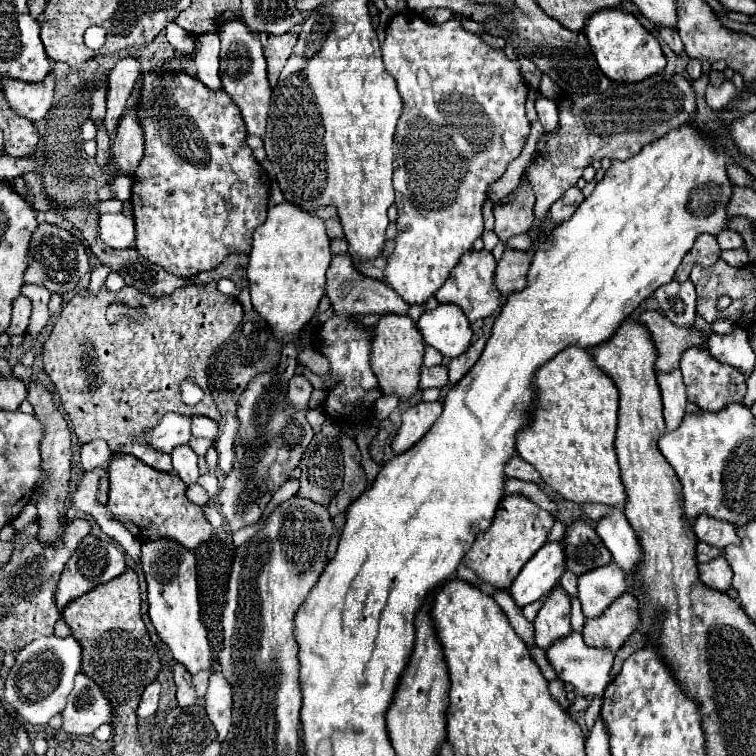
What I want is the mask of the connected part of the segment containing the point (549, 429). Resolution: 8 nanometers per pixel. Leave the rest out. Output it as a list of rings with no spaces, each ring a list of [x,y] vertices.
[[[565,347],[559,355],[555,355],[551,361],[547,361],[535,375],[535,385],[537,385],[537,405],[535,405],[535,411],[533,411],[533,421],[517,435],[517,453],[523,461],[531,463],[541,475],[543,475],[543,481],[553,489],[557,491],[559,495],[563,495],[565,499],[573,501],[573,503],[605,503],[605,505],[623,505],[627,495],[625,495],[625,487],[621,483],[621,475],[619,475],[619,465],[617,465],[617,453],[615,453],[615,431],[617,431],[617,407],[619,407],[619,393],[617,393],[617,387],[615,383],[595,365],[593,361],[593,355],[587,351],[587,349],[581,349],[581,347]]]

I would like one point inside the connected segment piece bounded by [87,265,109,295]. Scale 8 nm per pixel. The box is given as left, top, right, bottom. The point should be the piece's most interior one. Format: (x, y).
(98, 277)

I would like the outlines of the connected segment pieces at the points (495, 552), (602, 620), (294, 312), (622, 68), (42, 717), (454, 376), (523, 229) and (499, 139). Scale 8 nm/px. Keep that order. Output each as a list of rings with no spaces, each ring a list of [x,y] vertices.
[[[505,495],[501,507],[495,513],[491,527],[475,539],[463,563],[469,569],[473,569],[481,581],[491,583],[495,589],[509,589],[521,567],[527,563],[527,559],[531,559],[535,551],[545,545],[553,523],[555,517],[549,511],[531,503],[527,497]]]
[[[623,593],[605,615],[587,619],[583,639],[591,647],[615,653],[635,629],[639,629],[639,603],[633,595]]]
[[[287,201],[269,207],[267,221],[253,233],[247,281],[253,309],[273,327],[277,339],[289,343],[289,339],[311,321],[325,295],[325,271],[329,261],[329,237],[321,219]]]
[[[599,9],[585,23],[585,35],[591,45],[591,53],[597,59],[599,69],[617,83],[637,83],[643,81],[665,67],[665,55],[657,39],[625,9]]]
[[[41,637],[27,643],[23,651],[19,651],[15,665],[11,667],[5,679],[5,695],[3,703],[13,707],[25,721],[33,725],[47,725],[51,717],[63,711],[69,691],[73,689],[73,679],[81,671],[81,645],[79,641],[69,637]]]
[[[483,335],[481,339],[477,339],[477,341],[465,351],[465,355],[459,355],[457,359],[453,359],[453,361],[447,365],[447,367],[449,367],[449,381],[451,381],[451,383],[457,383],[457,381],[477,363],[477,359],[479,359],[485,343],[487,343],[487,337]]]
[[[531,185],[527,187],[517,187],[517,191],[511,195],[509,203],[495,205],[495,235],[505,243],[513,235],[527,233],[533,225],[533,203],[535,195]]]
[[[403,11],[403,13],[397,13],[389,27],[387,27],[387,37],[385,37],[385,43],[381,47],[383,51],[383,63],[385,63],[385,69],[393,75],[395,83],[397,83],[397,89],[399,89],[399,95],[403,99],[403,113],[397,121],[397,131],[395,131],[395,173],[393,173],[393,187],[395,187],[395,205],[397,205],[397,211],[399,211],[399,219],[397,219],[397,229],[399,229],[399,235],[397,235],[397,247],[393,251],[393,255],[387,259],[387,269],[385,269],[385,283],[389,287],[399,287],[399,295],[409,303],[409,305],[421,305],[425,303],[429,297],[435,295],[435,291],[445,283],[445,279],[449,277],[451,269],[457,265],[457,261],[461,259],[461,255],[469,253],[473,249],[473,243],[475,239],[481,237],[483,233],[483,203],[487,199],[487,191],[489,191],[489,185],[493,181],[497,181],[507,165],[519,157],[527,137],[529,137],[529,131],[531,131],[531,123],[525,115],[525,101],[527,101],[527,85],[525,85],[525,79],[521,75],[521,65],[519,65],[519,59],[507,59],[507,55],[499,49],[493,49],[489,47],[479,35],[475,33],[469,33],[467,29],[463,29],[461,21],[459,19],[449,19],[441,25],[435,25],[423,17],[419,17],[417,13],[413,11]]]

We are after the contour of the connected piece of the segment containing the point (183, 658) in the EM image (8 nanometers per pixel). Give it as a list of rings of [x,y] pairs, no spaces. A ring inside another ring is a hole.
[[[157,539],[141,545],[141,569],[147,579],[149,593],[149,617],[157,629],[161,641],[171,649],[175,661],[187,667],[191,675],[201,669],[211,669],[211,647],[207,641],[207,631],[201,621],[199,607],[199,587],[193,551],[173,543],[173,539]]]

